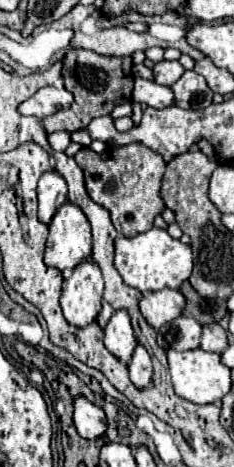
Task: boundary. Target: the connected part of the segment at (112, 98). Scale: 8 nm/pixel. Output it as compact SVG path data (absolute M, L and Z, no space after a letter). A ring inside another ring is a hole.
M71 49L65 55L63 61L63 79L65 79L65 89L75 95L75 107L71 111L59 111L51 117L43 119L45 131L55 133L55 131L79 131L89 125L91 119L109 115L117 105L129 103L131 101L131 91L133 91L133 59L129 57L103 57L99 53L91 53L85 49Z

